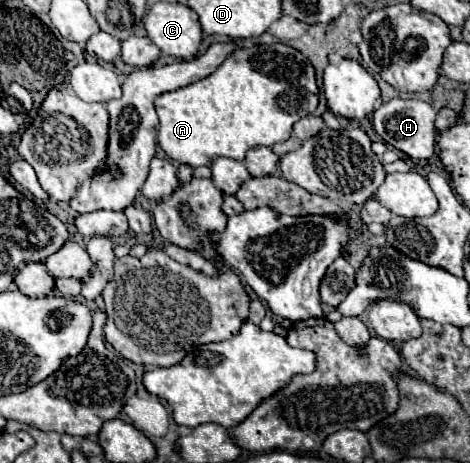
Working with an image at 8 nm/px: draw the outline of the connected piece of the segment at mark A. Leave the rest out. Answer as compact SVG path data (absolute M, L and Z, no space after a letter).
M251 43L237 47L225 63L211 73L209 77L185 85L181 89L163 93L155 99L155 109L159 115L159 145L163 151L179 161L189 163L191 167L211 165L217 157L245 159L245 153L251 147L271 147L279 141L287 141L293 125L313 113L319 103L319 89L315 83L315 69L311 61L301 55L297 49L283 43Z

